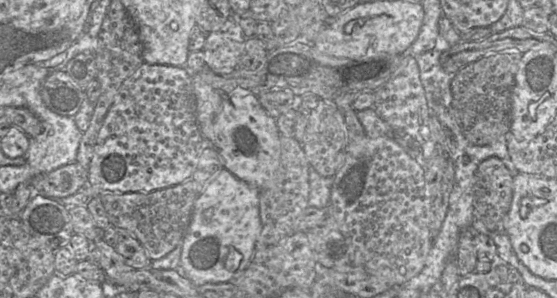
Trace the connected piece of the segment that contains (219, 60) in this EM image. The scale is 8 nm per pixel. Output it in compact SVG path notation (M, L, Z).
M228 18L217 30L207 34L202 50L205 65L216 73L233 71L238 67L246 39L241 27Z

